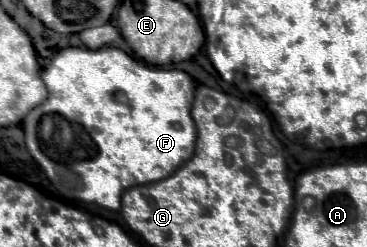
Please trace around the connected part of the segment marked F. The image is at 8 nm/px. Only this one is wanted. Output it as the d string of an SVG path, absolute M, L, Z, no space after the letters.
M66 47L66 49L56 53L56 57L50 61L50 65L46 69L42 69L42 81L46 83L48 99L42 105L38 105L36 109L32 109L32 113L28 113L28 117L24 117L24 121L22 121L26 149L28 149L28 153L32 153L34 161L44 169L44 173L52 181L52 185L68 199L78 199L78 201L84 201L84 203L96 203L96 205L106 207L110 211L118 211L120 209L120 197L126 189L130 189L134 185L144 185L144 183L152 183L152 181L160 181L160 179L168 177L180 165L184 165L194 153L196 127L194 127L194 121L192 121L192 115L190 115L190 107L192 107L196 83L184 71L148 67L148 65L132 59L122 49L116 49L116 47L100 47L100 49Z

